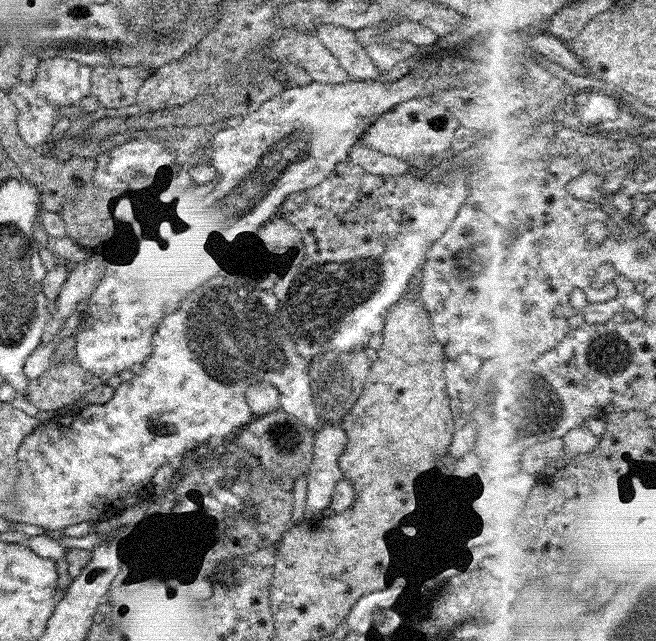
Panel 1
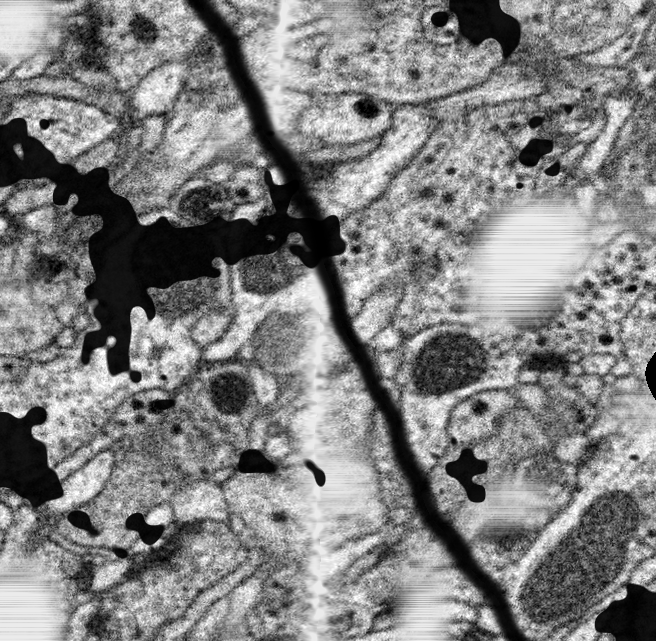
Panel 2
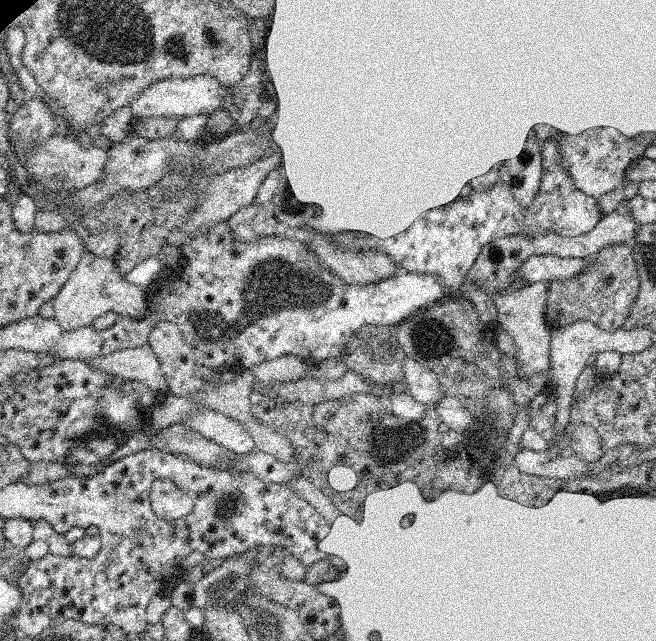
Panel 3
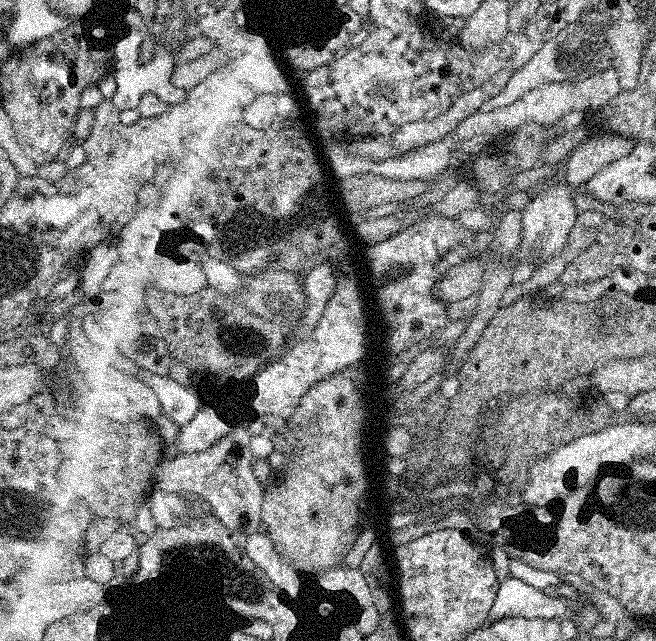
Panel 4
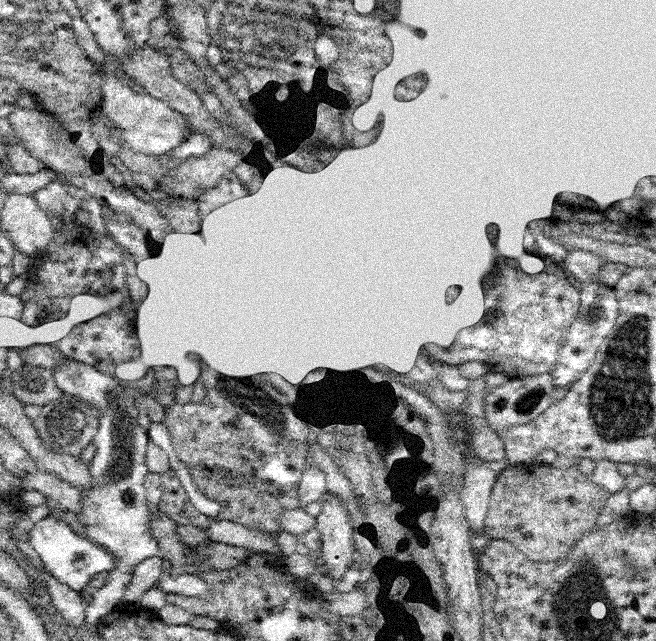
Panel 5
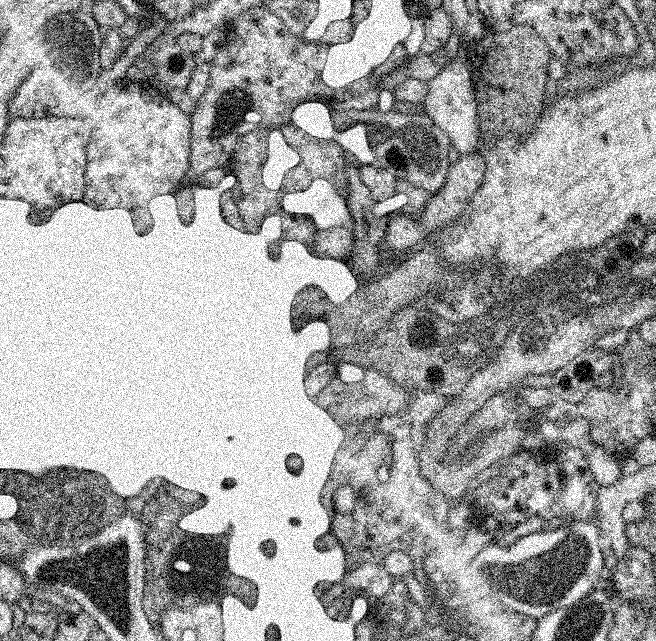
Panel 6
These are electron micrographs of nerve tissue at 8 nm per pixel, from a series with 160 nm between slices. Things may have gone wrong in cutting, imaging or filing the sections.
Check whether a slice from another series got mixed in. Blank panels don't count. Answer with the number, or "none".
none

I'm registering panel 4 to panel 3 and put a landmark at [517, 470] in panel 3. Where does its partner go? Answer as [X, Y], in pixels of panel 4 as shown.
[111, 278]

